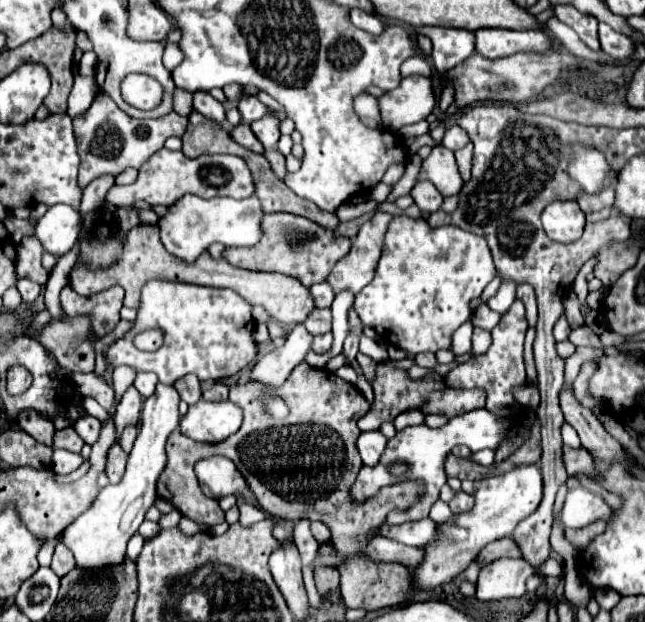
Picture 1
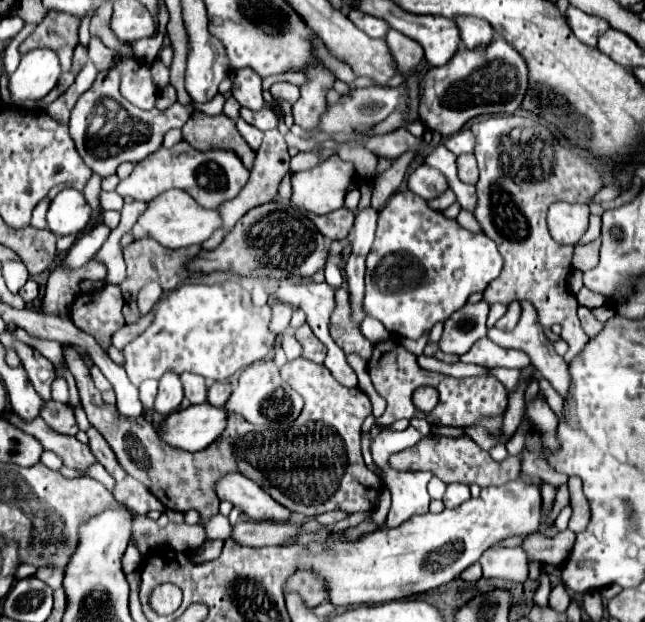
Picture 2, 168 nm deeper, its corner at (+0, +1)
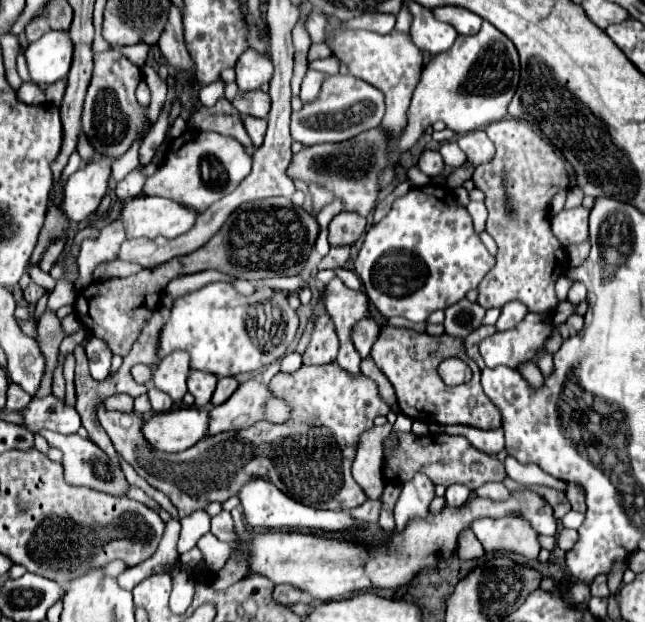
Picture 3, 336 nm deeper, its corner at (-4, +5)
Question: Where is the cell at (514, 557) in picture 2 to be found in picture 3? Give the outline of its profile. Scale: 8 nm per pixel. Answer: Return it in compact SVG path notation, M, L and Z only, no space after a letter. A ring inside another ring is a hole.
M519 516L477 518L471 530L487 552L513 550L529 560L535 560L539 556L539 534L535 534L535 530L531 530L531 526L527 526L527 522L523 522Z

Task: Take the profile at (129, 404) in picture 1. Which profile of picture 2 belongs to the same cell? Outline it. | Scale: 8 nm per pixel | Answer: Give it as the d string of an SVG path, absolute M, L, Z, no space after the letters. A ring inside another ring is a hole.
M237 282L223 284L185 284L173 292L169 292L159 304L155 304L155 318L145 332L133 338L123 350L123 368L129 380L136 386L146 378L160 380L161 376L171 370L175 374L191 372L211 380L227 380L235 372L247 368L249 364L263 360L269 348L275 342L275 334L269 332L269 308L257 308L251 302L251 294L239 286Z

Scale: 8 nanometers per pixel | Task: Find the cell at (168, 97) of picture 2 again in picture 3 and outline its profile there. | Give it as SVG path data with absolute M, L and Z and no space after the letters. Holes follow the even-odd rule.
M163 108L157 124L151 128L151 132L147 134L147 138L145 138L143 144L141 144L141 162L143 162L143 164L149 164L151 158L155 156L157 148L161 146L161 142L163 142L163 138L165 138L167 126L169 126L169 112L167 112L167 108Z

